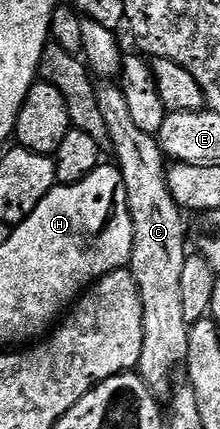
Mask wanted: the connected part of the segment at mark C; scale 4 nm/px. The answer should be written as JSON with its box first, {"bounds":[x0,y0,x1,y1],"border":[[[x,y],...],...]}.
{"bounds":[97,83,190,399],"border":[[[108,83],[97,88],[98,111],[102,111],[102,119],[106,119],[108,128],[107,144],[116,152],[114,158],[122,175],[122,183],[126,187],[126,203],[132,220],[132,259],[130,268],[138,283],[138,291],[142,295],[142,355],[138,372],[140,378],[150,387],[157,399],[164,399],[174,388],[172,376],[176,368],[183,366],[188,360],[188,330],[190,326],[182,315],[182,267],[186,250],[184,250],[184,217],[180,206],[174,203],[174,195],[170,195],[168,186],[168,168],[166,158],[160,149],[159,140],[153,134],[141,131],[130,115],[130,106],[126,104],[126,95],[119,84]]]}

